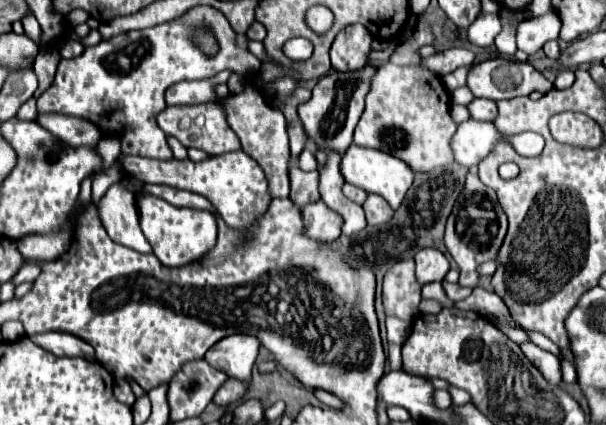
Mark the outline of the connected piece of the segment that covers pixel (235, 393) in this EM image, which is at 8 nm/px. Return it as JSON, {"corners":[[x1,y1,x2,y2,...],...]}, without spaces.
{"corners":[[228,378,224,382,224,386,218,390,218,394,214,396,214,402,224,406,224,404,234,404,238,402,246,392,250,390,250,382,240,382,234,378]]}

